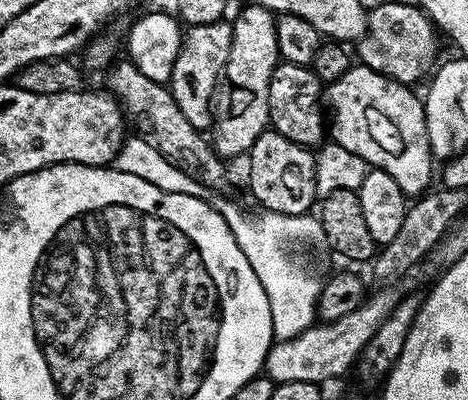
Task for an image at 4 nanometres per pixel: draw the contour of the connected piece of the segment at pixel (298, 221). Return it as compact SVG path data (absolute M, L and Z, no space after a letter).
M137 136L127 137L123 141L118 150L118 155L114 157L112 166L113 169L120 172L140 176L140 180L148 180L148 184L156 184L156 188L160 188L164 192L196 196L207 202L216 212L220 212L224 224L228 224L232 236L236 236L236 244L240 244L240 252L244 252L244 256L248 256L248 264L252 264L252 272L256 272L256 280L260 280L260 288L264 288L264 292L268 296L268 308L272 308L272 328L277 341L283 342L289 338L300 336L300 332L304 332L308 327L315 325L318 316L318 294L322 290L322 282L304 263L297 262L294 259L293 252L290 251L290 246L302 246L305 242L312 241L314 237L316 239L319 237L320 223L313 213L271 214L266 212L261 215L263 218L257 218L254 214L245 214L232 199L225 198L225 193L213 190L211 186L205 186L202 182L197 182L179 166L174 166L164 156L160 156L160 152L156 152L156 148L152 148L152 144L148 144L143 138Z

